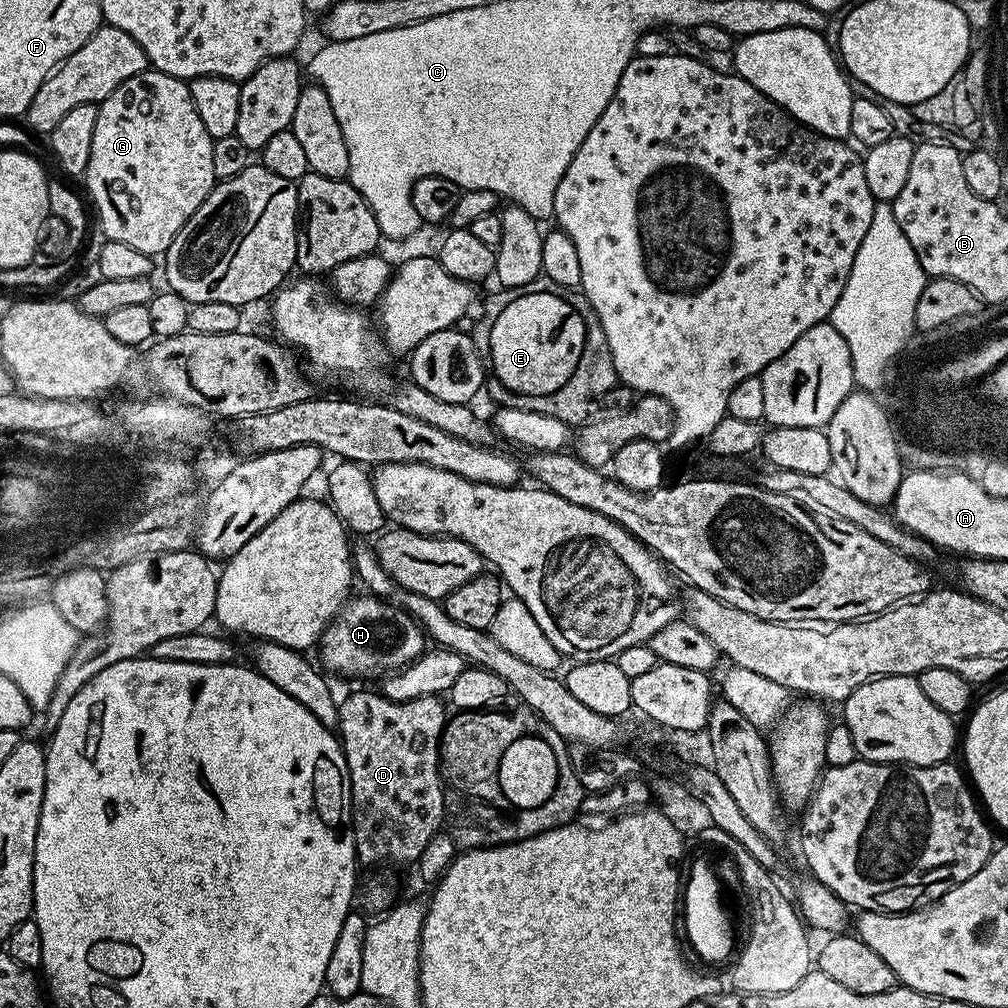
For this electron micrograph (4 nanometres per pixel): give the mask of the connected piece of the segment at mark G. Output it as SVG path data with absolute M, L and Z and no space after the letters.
M149 70L126 78L114 94L100 101L98 122L94 122L94 142L90 146L90 162L86 173L88 192L100 215L100 228L107 239L126 242L134 250L153 258L167 252L170 242L182 226L202 206L202 202L218 181L214 174L212 139L194 110L187 83L165 72Z

